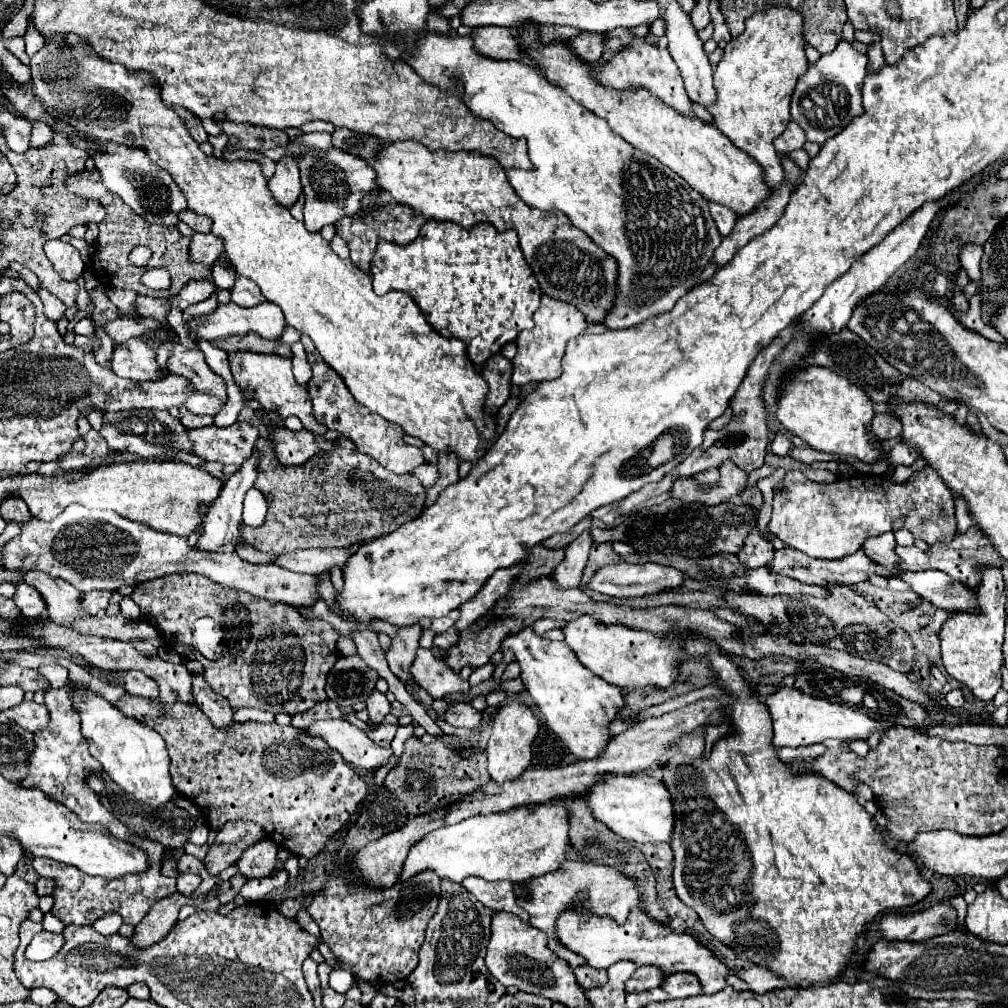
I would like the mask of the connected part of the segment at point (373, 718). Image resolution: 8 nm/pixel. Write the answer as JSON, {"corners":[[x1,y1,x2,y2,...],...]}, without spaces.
{"corners":[[374,689,374,693,366,699,366,709,370,713,370,723,380,725,380,721,390,713,390,701,386,699,384,693]]}

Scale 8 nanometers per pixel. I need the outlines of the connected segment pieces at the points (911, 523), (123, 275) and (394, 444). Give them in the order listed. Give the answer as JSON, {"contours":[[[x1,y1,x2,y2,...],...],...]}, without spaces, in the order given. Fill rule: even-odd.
{"contours":[[[928,465,904,483,894,483,882,475,854,475,854,493,838,489,834,483,814,483,802,471,788,471,786,477,788,485,774,495,768,529,788,547,814,559,840,559,858,551,868,535,898,531,902,527,928,545,948,545,956,535,952,493]],[[78,171,70,177,66,177,66,189,74,195,86,197,86,199,94,199,98,203,102,203,102,207,106,209,106,217,104,223,98,223,100,227,100,235,96,239,94,245,94,255,92,255,92,269,98,277,98,281,106,287,106,289,132,289,138,295,148,295,148,297,172,297,176,295,190,279,202,279,202,277,210,277,210,267,202,265,202,263,190,263,188,261,188,245,190,245,190,237,182,237,178,233,176,227,166,227,166,225,150,225,146,221,142,221,142,217,138,217,118,195,106,191,106,187,100,183,98,171],[138,247,150,247,152,249,152,267,134,267,128,261,128,253],[148,269,166,269,170,273,170,287,162,289,162,291,154,291,148,289,140,283,140,277,148,271]],[[306,345,306,353,308,353,308,361,312,365,312,379,308,383,308,393,312,397,312,405,314,405,314,419,318,419,318,423,322,423,326,429,334,429,340,435,348,437,356,449,360,453,366,453,370,457,374,457,378,463,382,463,386,469,394,471,394,473,412,473,418,465,424,463,422,451,418,447,406,445,402,439,402,429,398,429,398,425,390,423,390,421,382,421,382,417,370,413,364,405,358,405,358,401,354,401,354,397,350,397,342,377,338,377,338,373,334,373,334,369,328,369,328,365,322,361,322,357,308,349]]]}

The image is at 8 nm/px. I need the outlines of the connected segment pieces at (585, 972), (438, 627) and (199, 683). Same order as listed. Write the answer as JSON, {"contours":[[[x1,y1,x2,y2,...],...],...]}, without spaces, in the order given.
{"contours":[[[582,965,582,967,574,967,574,975,582,989,590,989,606,983,606,969,594,969,590,965]],[[454,611,454,613,438,619,438,621,432,621,432,627,430,627,430,629,432,629,434,633,444,633,444,631,448,631,456,621,458,621,458,611]],[[192,671,192,693,194,693,196,705,216,727,228,727,232,723,230,703,226,701,226,697,214,693,210,685,206,685,206,679,202,677,202,673]]]}

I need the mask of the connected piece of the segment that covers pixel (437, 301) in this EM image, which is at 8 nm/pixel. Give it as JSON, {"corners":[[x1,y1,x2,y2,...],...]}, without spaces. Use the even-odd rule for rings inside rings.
{"corners":[[430,219,422,225,420,235,408,245,396,245,388,241,380,241,372,259,372,279,376,295,384,295,392,289,400,289,408,293,426,321,442,335,456,337,466,343,468,359,482,365,494,353,500,353,502,345,516,339,522,329,532,329,532,315,540,307,540,287,538,281,528,267,522,249,518,245,516,231,508,229,504,233,496,231,488,223,480,223,472,229,464,229,450,221]]}

